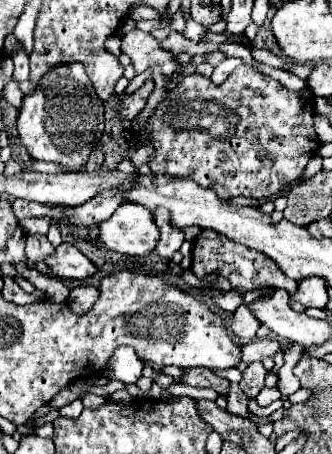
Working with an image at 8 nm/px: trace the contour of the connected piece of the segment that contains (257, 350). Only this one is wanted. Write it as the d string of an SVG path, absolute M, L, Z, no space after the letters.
M256 339L252 343L246 343L242 347L242 361L244 363L252 363L252 361L262 361L264 357L272 357L278 349L282 349L282 345L274 339Z

